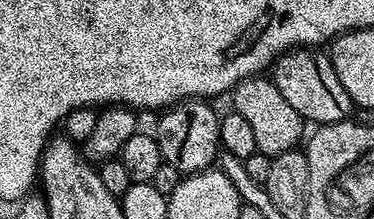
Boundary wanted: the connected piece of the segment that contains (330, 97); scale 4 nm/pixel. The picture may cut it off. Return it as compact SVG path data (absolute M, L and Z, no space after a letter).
M296 47L282 54L274 62L273 80L277 91L285 95L289 107L301 114L304 122L315 121L316 126L332 125L352 116L353 102L345 87L341 87L341 79L337 79L337 71L330 56L326 52L319 52L323 51L315 47Z

